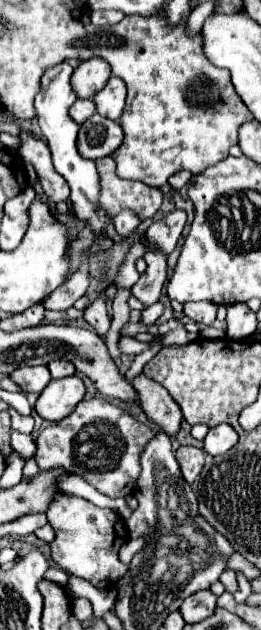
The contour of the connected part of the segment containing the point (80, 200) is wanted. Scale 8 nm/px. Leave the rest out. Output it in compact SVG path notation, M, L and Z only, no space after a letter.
M63 61L55 67L49 67L45 69L45 75L41 77L41 91L39 95L35 97L35 109L37 109L37 119L39 119L39 127L47 139L47 145L51 149L51 157L53 157L53 165L57 169L57 173L61 173L65 177L65 181L69 183L71 187L71 209L73 213L77 215L77 219L81 219L83 223L91 225L91 229L99 235L109 219L107 219L107 213L101 209L99 201L97 201L97 195L99 195L99 179L97 179L97 169L95 169L95 163L93 161L87 161L87 159L81 159L79 157L79 151L75 147L75 141L77 141L77 131L79 131L79 125L69 117L69 107L75 103L75 93L71 89L71 73L73 73L73 67Z

